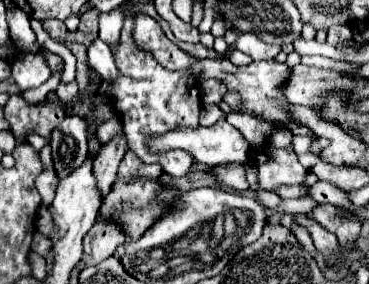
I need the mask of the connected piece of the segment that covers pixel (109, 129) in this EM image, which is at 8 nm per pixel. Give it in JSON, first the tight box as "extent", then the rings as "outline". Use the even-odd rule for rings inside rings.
{"extent":[98,120,122,142],"outline":[[[106,120],[100,128],[98,128],[98,138],[102,142],[110,142],[116,134],[122,132],[122,126],[120,126],[120,120]]]}

